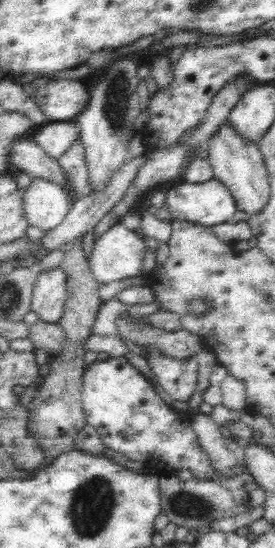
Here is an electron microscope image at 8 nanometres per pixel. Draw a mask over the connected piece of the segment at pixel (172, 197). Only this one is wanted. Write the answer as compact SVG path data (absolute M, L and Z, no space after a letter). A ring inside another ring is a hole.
M212 177L206 182L191 183L184 180L170 183L162 187L165 198L164 205L175 220L196 223L202 226L216 226L231 220L236 212L234 197L217 178Z

